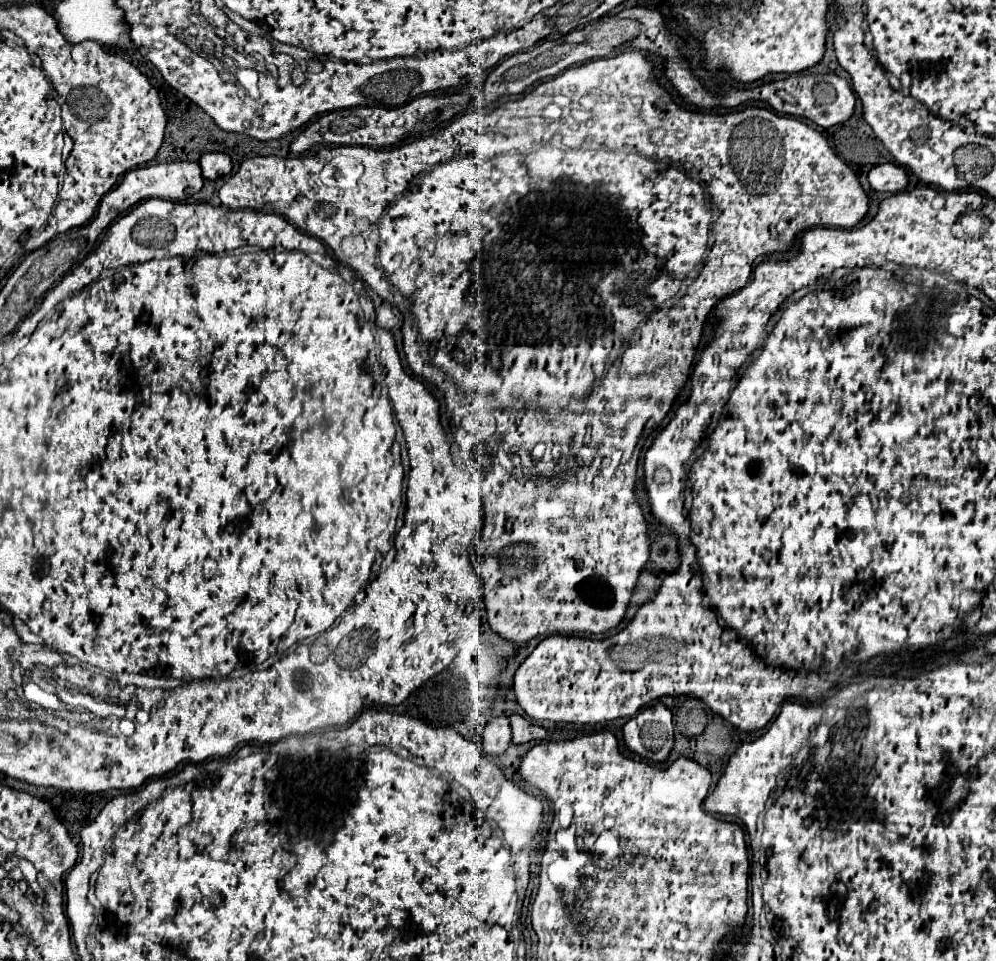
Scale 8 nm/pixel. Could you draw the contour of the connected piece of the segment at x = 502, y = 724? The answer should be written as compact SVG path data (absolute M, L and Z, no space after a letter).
M508 717L492 719L482 737L482 751L488 755L502 755L510 747L510 723Z

